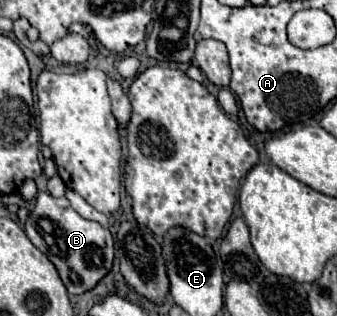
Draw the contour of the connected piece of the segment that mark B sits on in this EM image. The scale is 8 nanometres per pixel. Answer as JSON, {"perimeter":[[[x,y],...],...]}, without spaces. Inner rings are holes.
{"perimeter":[[[38,193],[34,201],[34,209],[24,223],[28,239],[48,255],[48,259],[56,265],[62,283],[66,285],[70,295],[80,295],[96,287],[106,273],[112,269],[114,261],[114,239],[112,233],[96,221],[84,219],[76,213],[66,197],[52,197],[50,193]]]}

